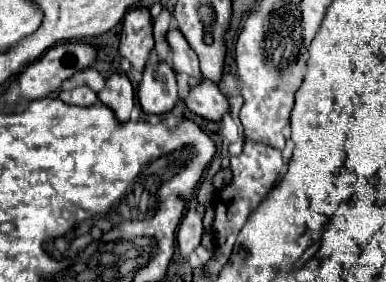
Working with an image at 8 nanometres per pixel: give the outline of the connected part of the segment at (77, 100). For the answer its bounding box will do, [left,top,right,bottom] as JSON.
[59,85,99,107]

